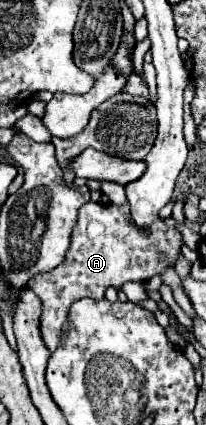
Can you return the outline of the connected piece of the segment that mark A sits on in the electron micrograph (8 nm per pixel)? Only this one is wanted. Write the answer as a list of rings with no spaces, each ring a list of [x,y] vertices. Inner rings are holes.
[[[85,203],[79,209],[77,229],[73,231],[73,245],[69,249],[69,257],[63,263],[51,269],[49,273],[33,275],[27,285],[41,299],[43,313],[39,331],[45,347],[53,353],[63,335],[63,325],[69,317],[69,307],[79,299],[95,299],[101,301],[105,297],[107,287],[121,289],[129,281],[145,283],[153,275],[163,273],[173,267],[181,255],[183,239],[175,227],[167,227],[163,219],[157,219],[151,227],[137,227],[131,221],[129,205],[101,205],[101,203]]]

